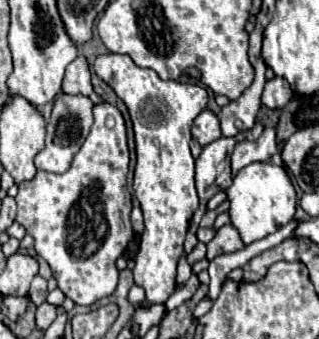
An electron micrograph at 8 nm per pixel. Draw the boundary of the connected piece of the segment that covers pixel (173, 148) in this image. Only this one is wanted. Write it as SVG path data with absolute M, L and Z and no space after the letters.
M105 53L95 59L93 67L127 105L133 121L137 149L133 189L145 217L145 231L141 233L139 251L135 255L133 277L135 285L145 289L141 305L151 307L155 303L165 303L175 291L175 267L183 257L189 219L199 207L189 141L193 119L207 107L207 89L193 83L163 81L153 69L137 67L129 55Z

